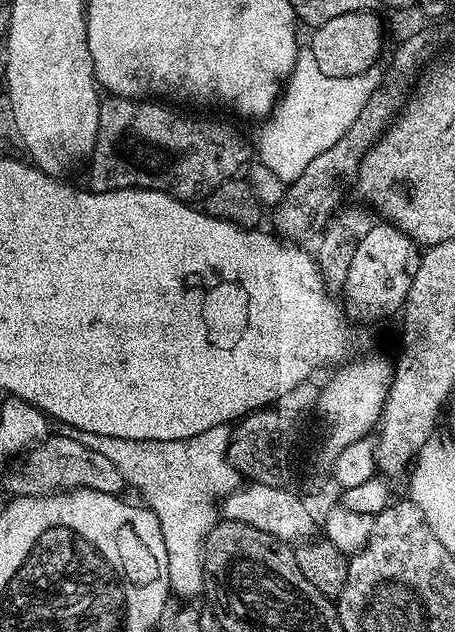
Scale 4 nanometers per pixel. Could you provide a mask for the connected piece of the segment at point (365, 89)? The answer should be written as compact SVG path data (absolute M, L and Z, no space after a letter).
M300 50L275 111L262 125L258 163L269 166L269 170L284 182L301 178L301 174L305 174L305 166L309 166L317 154L329 150L329 146L333 146L333 142L337 142L337 138L357 122L357 114L361 114L365 102L369 102L377 87L374 74L370 70L355 77L331 78L321 74L311 51Z

